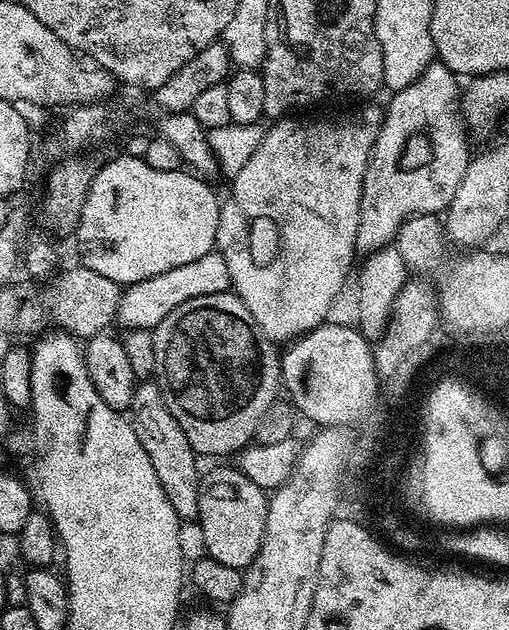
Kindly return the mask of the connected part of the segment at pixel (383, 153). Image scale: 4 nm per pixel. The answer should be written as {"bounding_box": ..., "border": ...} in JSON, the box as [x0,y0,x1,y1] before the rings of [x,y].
{"bounding_box":[356,60,471,253],"border":[[[434,60],[384,107],[382,126],[362,175],[356,253],[388,247],[408,217],[442,213],[452,202],[471,159],[457,82],[456,73]]]}

